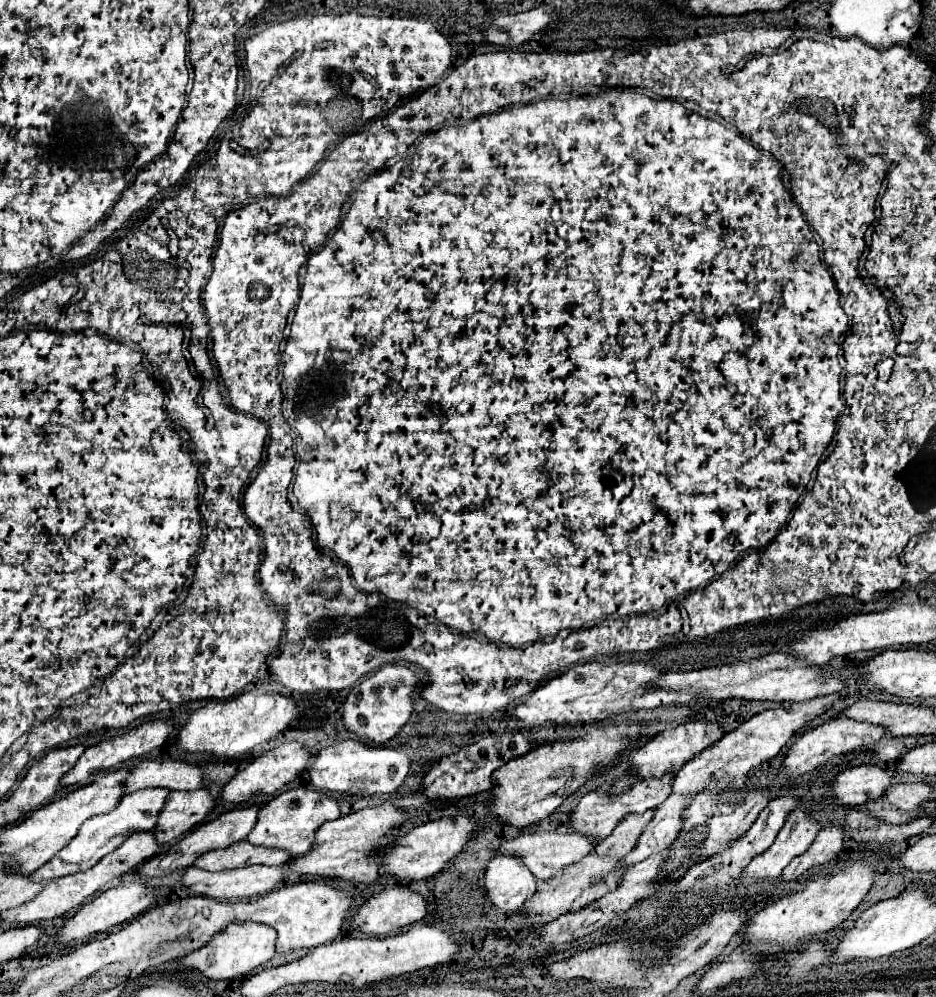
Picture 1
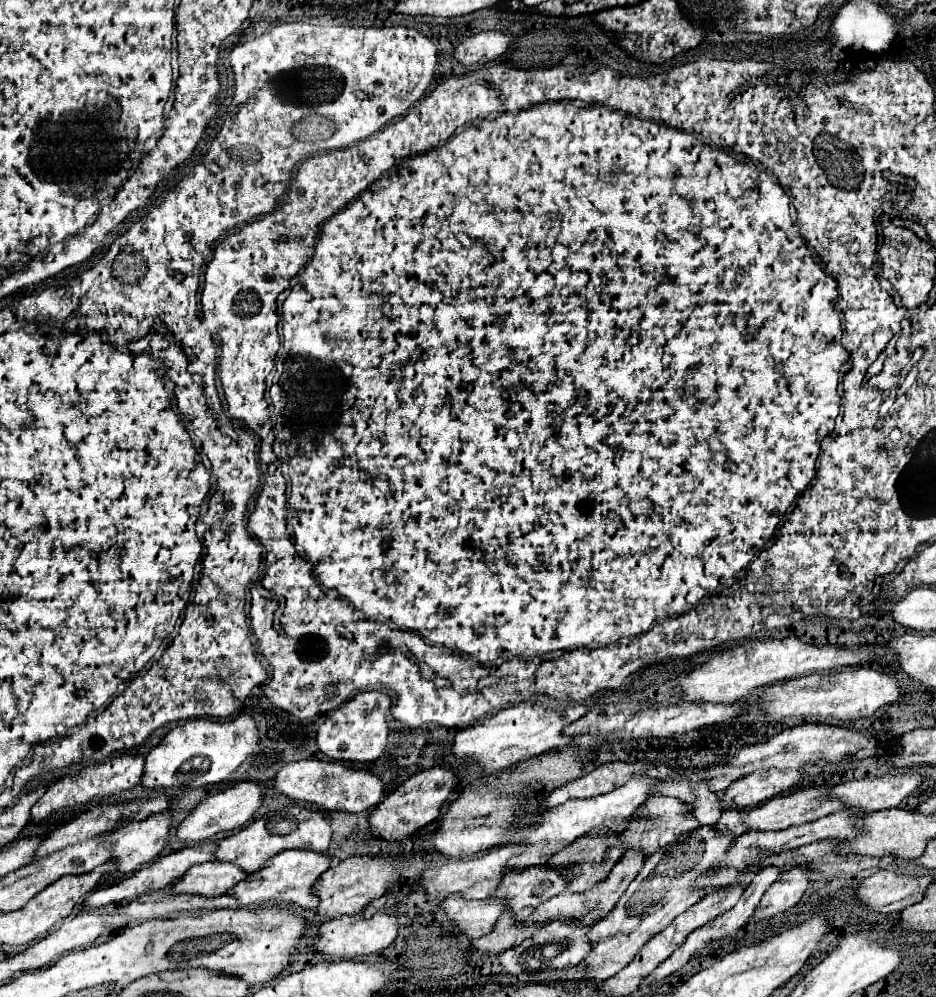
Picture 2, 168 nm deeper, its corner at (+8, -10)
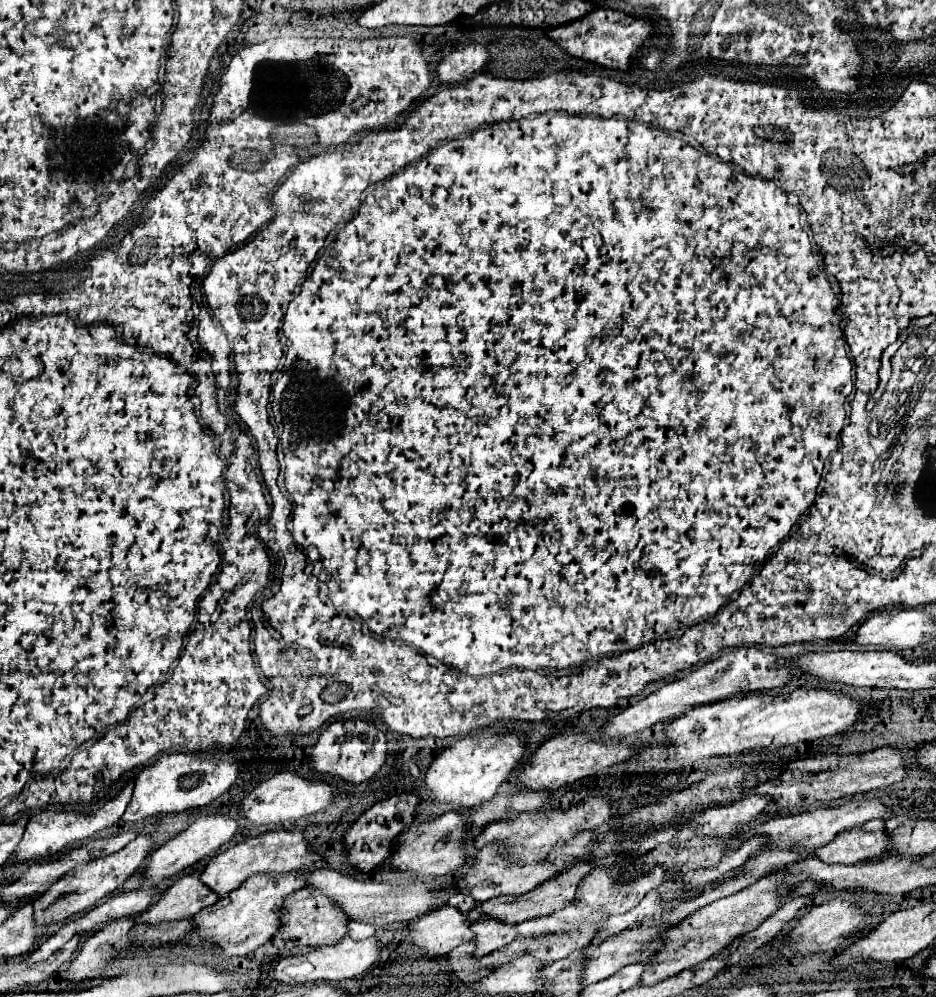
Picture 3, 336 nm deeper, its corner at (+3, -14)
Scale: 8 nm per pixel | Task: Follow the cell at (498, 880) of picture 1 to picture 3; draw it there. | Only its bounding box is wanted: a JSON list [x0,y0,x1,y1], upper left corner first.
[408,906,470,956]

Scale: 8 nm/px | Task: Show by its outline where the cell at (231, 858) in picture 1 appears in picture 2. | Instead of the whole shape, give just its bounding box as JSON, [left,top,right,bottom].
[173,862,245,896]

